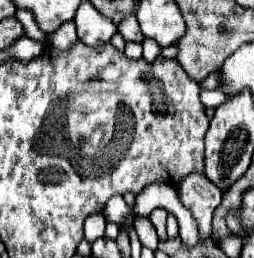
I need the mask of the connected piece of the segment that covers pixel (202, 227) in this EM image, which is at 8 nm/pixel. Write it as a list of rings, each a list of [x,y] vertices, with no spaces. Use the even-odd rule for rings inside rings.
[[[194,172],[178,182],[178,198],[198,222],[200,242],[208,240],[212,236],[212,214],[222,202],[222,190],[200,172]]]

